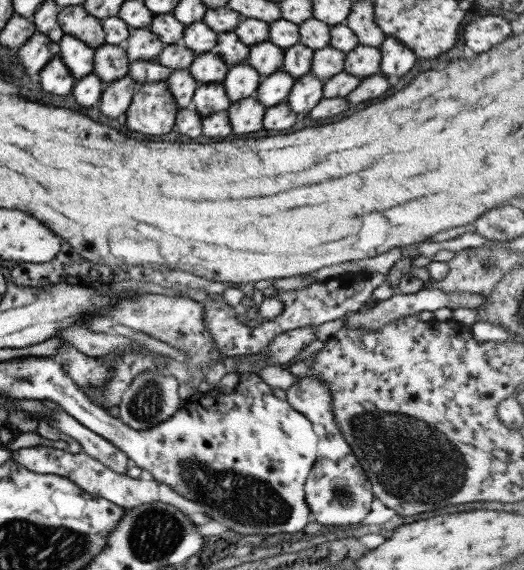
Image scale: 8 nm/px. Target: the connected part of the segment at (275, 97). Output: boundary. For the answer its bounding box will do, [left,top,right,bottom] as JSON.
[253,71,294,108]

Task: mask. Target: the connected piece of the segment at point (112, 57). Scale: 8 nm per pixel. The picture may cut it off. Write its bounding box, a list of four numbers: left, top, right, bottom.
[92,43,129,88]

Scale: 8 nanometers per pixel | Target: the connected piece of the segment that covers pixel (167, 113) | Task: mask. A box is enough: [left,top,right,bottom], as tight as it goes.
[124,82,177,136]

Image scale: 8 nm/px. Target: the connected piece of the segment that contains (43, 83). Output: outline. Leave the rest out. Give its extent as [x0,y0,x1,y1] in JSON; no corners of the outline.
[35,54,75,96]

